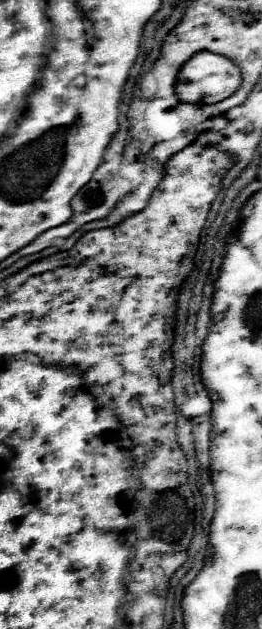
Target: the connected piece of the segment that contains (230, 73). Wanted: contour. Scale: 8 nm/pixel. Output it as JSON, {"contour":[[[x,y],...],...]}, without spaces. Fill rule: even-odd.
{"contour":[[[199,51],[181,67],[177,85],[175,85],[175,93],[185,103],[205,105],[205,103],[217,103],[217,101],[227,99],[239,87],[241,87],[241,71],[231,59],[211,53],[211,51]]]}

